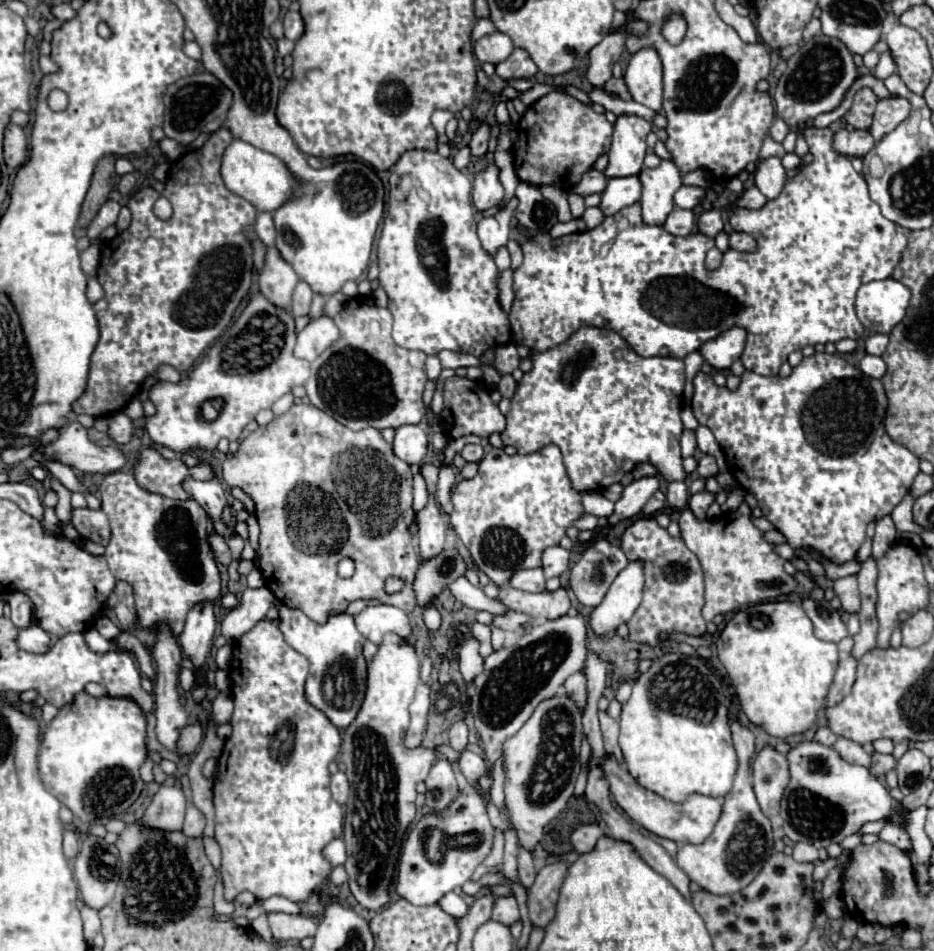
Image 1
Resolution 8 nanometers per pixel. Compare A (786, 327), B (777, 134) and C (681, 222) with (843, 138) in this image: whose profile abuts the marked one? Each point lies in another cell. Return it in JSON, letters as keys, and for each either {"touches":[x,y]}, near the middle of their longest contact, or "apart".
{"A":{"touches":[837,151]},"B":"apart","C":"apart"}

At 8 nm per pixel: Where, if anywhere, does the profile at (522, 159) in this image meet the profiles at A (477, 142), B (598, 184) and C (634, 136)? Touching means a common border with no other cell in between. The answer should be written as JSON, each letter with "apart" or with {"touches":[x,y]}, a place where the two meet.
{"A":"apart","B":{"touches":[579,180]},"C":{"touches":[611,138]}}

